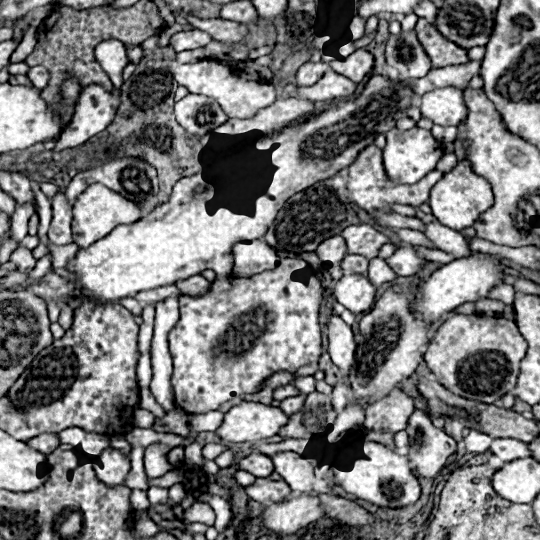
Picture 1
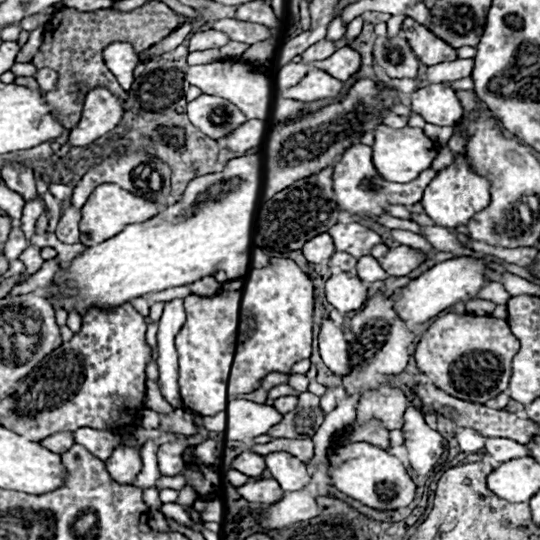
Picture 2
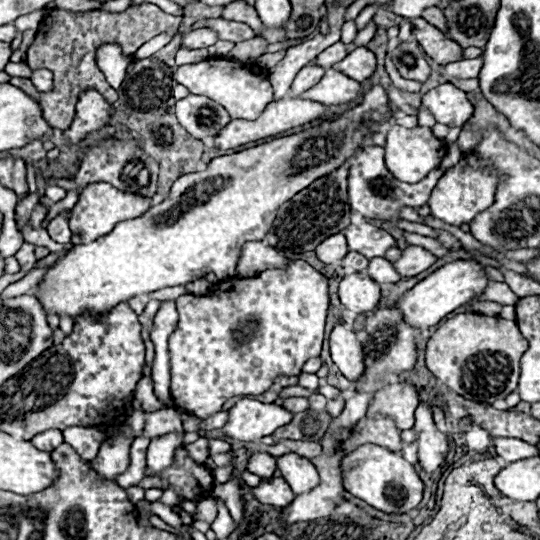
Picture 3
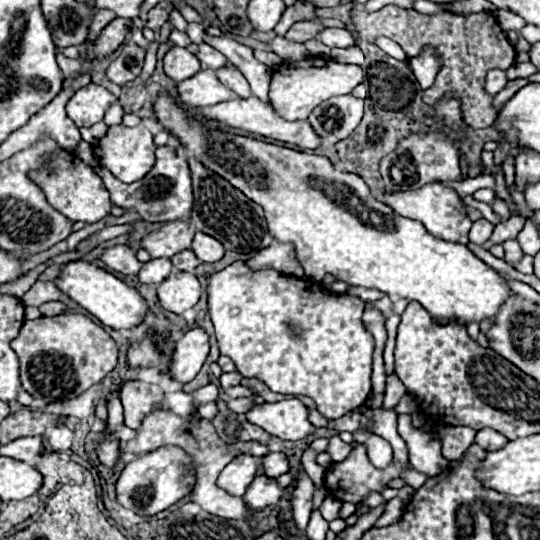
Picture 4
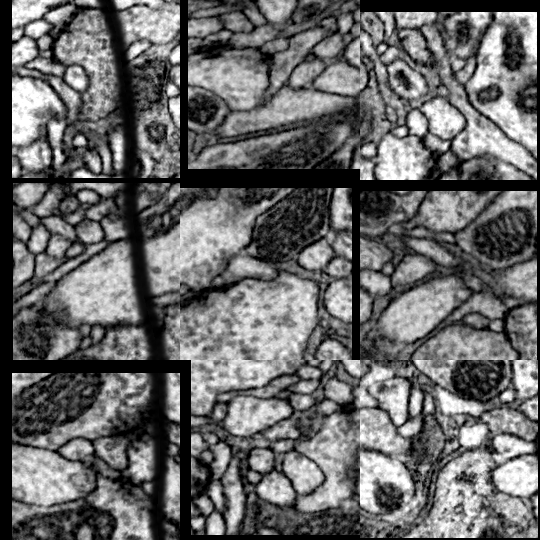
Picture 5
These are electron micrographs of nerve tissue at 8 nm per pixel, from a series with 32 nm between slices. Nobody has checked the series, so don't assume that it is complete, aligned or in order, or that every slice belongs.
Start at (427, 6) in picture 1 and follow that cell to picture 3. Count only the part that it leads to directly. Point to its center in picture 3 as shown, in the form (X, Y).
(435, 16)

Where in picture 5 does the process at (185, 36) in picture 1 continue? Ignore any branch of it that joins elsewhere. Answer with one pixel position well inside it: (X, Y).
(193, 28)

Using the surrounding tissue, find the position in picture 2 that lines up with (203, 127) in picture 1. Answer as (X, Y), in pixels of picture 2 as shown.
(218, 128)

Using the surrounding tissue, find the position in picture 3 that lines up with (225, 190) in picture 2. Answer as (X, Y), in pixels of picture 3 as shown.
(209, 189)

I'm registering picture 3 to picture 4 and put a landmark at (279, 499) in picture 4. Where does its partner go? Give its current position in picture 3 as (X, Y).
(260, 499)

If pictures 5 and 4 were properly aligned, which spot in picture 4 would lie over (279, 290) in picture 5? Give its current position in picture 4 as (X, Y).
(241, 281)

